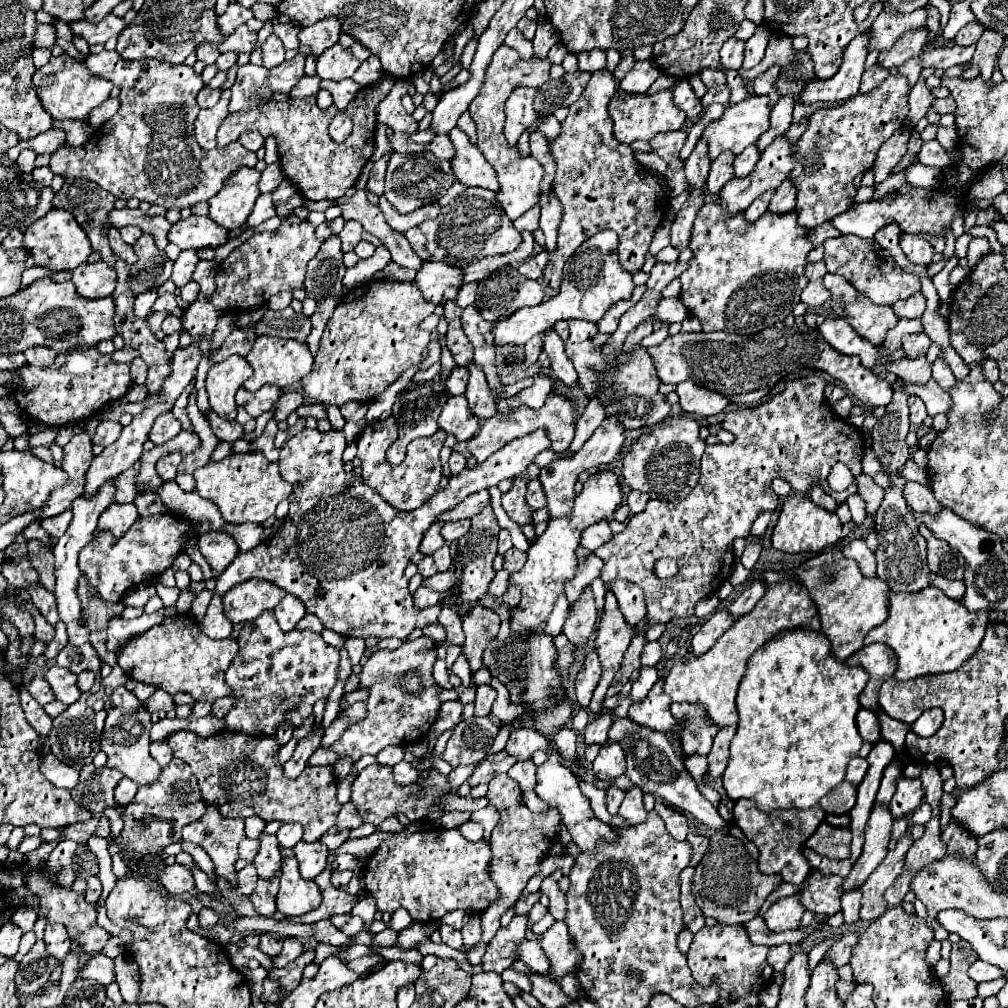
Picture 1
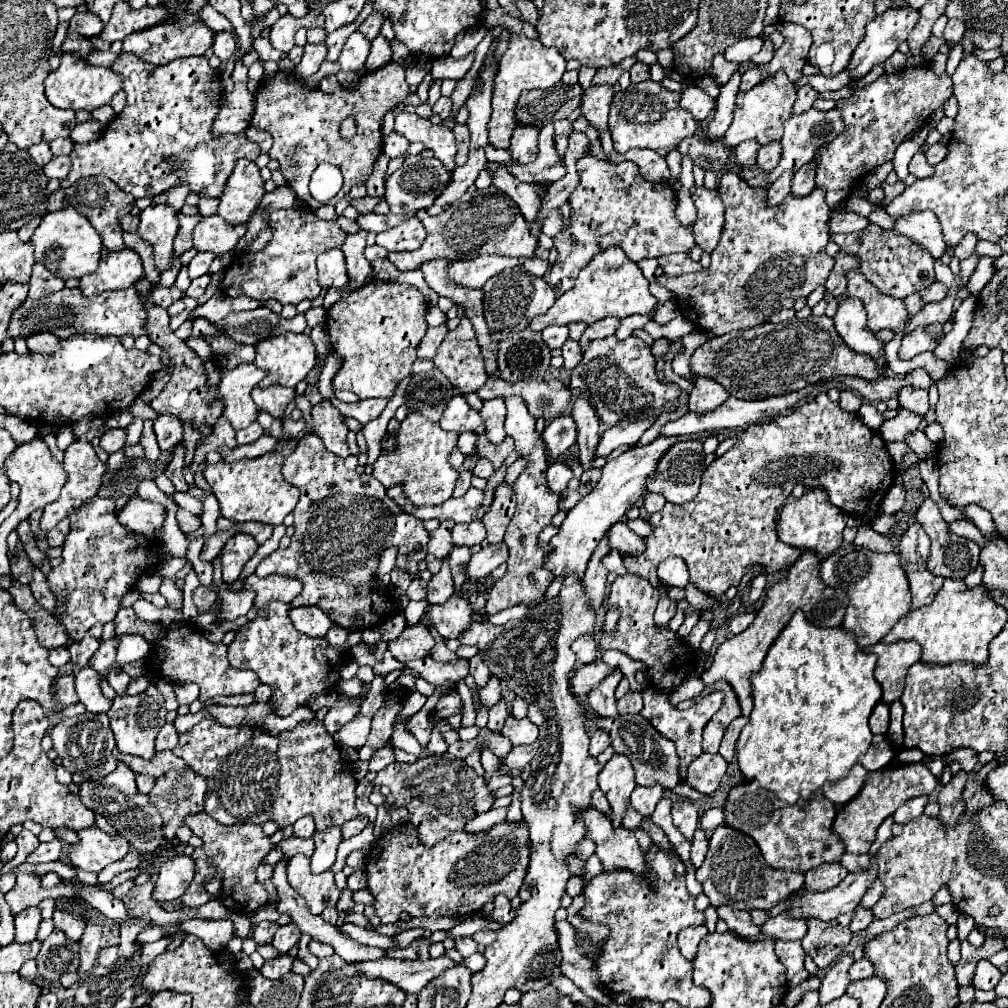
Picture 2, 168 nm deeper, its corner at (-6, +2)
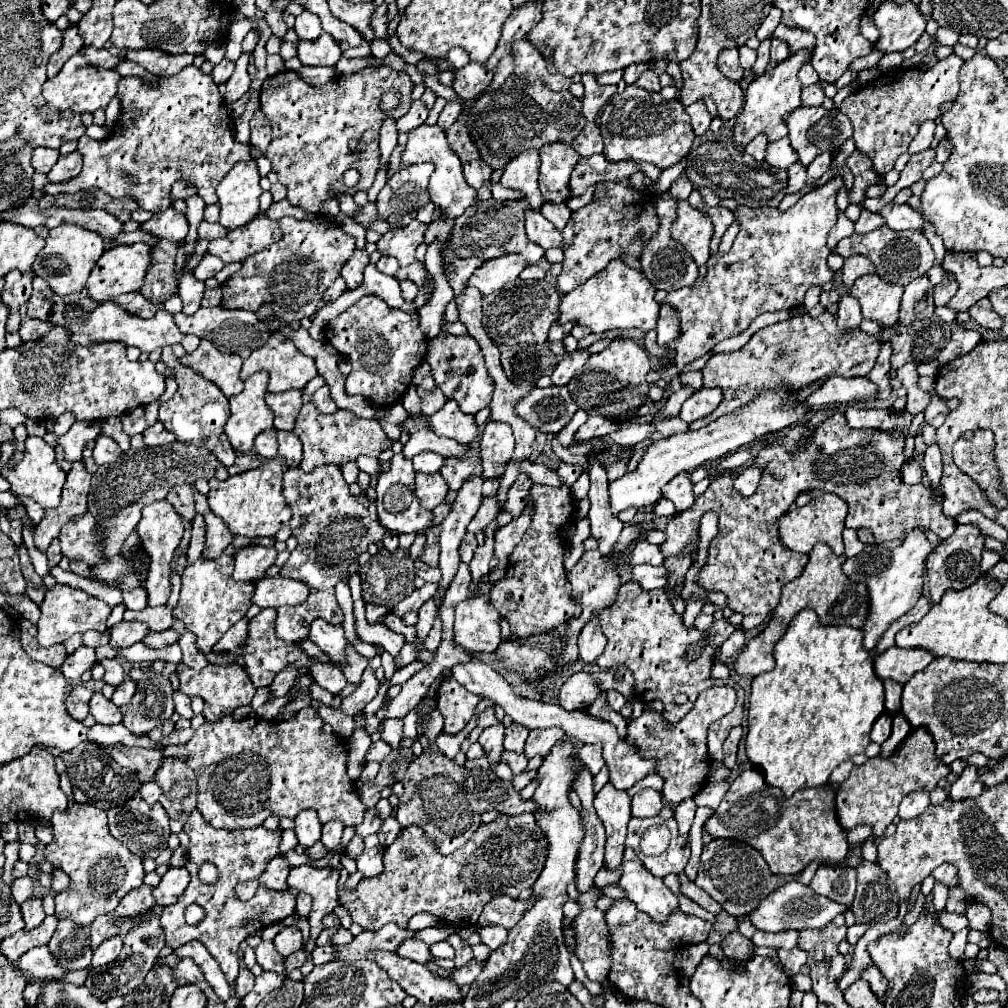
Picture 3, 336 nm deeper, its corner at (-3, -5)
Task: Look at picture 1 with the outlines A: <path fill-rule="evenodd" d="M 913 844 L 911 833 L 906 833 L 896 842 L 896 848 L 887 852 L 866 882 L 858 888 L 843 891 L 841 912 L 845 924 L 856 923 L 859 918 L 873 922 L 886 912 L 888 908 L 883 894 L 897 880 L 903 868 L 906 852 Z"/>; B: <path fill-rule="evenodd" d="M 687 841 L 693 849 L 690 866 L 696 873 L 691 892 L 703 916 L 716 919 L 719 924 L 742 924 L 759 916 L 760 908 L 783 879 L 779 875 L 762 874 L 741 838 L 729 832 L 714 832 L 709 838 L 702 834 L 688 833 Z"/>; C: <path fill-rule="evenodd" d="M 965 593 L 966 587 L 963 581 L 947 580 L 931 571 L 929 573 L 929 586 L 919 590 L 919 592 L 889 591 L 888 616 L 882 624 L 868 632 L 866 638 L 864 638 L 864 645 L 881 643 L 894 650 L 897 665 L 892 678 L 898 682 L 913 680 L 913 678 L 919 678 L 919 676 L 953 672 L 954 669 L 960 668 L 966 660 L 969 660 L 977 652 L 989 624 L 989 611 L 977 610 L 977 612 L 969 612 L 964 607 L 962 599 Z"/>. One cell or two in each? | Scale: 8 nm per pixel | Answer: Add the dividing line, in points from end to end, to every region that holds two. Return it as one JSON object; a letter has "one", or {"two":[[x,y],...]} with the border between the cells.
{"A":{"two":[[861,887],[860,902],[859,917]]},"B":{"two":[[709,838],[708,846],[698,863],[694,866]]},"C":{"two":[[929,585],[934,585],[949,597],[961,600]]}}

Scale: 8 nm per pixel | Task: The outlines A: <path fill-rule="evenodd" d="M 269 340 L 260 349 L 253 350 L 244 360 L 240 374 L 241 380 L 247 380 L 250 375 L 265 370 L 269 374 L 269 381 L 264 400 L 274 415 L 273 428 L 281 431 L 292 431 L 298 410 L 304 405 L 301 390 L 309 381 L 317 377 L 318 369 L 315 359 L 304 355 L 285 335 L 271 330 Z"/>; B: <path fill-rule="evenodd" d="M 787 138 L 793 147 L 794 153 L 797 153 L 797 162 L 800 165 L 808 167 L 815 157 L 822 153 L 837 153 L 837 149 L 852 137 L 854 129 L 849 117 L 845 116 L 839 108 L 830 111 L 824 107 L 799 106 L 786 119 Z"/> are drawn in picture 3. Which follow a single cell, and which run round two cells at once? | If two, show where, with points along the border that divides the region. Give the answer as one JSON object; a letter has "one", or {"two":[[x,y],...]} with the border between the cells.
{"A":{"two":[[300,390],[289,389],[282,392],[267,392]]},"B":"one"}

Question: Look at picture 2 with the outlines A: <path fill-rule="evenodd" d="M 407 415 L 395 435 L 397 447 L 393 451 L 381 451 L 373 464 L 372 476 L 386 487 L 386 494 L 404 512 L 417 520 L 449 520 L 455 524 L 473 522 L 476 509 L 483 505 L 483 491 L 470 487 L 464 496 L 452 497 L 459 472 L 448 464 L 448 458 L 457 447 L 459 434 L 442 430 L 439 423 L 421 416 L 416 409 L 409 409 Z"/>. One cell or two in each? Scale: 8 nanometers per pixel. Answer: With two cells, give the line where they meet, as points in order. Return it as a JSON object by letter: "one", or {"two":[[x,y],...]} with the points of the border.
{"A":{"two":[[386,487],[398,481],[402,486],[403,493],[415,505],[435,505],[451,497]]}}

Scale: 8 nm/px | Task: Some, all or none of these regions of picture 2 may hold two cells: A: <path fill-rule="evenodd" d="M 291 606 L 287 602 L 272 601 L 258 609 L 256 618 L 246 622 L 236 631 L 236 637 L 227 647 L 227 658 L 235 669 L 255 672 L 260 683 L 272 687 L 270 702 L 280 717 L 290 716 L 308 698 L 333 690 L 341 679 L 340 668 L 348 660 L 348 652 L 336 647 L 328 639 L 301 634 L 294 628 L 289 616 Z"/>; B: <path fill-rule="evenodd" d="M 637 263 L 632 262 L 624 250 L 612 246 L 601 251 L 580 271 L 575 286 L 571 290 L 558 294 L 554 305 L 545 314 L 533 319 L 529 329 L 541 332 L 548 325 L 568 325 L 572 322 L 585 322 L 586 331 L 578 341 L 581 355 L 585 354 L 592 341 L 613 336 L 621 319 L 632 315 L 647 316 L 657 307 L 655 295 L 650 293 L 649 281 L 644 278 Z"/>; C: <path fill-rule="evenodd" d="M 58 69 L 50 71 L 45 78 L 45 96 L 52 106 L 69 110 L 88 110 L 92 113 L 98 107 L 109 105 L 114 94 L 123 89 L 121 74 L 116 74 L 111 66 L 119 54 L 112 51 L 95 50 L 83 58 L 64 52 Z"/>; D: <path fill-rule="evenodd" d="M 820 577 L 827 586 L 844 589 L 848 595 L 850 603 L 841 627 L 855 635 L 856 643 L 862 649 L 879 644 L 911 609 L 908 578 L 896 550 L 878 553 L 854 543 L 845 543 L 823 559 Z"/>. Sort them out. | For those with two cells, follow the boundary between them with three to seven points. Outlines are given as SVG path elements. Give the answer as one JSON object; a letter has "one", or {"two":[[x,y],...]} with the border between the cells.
{"A":"one","B":{"two":[[620,319],[615,316],[607,316],[587,325]]},"C":{"two":[[83,58],[94,65],[110,67]]},"D":"one"}

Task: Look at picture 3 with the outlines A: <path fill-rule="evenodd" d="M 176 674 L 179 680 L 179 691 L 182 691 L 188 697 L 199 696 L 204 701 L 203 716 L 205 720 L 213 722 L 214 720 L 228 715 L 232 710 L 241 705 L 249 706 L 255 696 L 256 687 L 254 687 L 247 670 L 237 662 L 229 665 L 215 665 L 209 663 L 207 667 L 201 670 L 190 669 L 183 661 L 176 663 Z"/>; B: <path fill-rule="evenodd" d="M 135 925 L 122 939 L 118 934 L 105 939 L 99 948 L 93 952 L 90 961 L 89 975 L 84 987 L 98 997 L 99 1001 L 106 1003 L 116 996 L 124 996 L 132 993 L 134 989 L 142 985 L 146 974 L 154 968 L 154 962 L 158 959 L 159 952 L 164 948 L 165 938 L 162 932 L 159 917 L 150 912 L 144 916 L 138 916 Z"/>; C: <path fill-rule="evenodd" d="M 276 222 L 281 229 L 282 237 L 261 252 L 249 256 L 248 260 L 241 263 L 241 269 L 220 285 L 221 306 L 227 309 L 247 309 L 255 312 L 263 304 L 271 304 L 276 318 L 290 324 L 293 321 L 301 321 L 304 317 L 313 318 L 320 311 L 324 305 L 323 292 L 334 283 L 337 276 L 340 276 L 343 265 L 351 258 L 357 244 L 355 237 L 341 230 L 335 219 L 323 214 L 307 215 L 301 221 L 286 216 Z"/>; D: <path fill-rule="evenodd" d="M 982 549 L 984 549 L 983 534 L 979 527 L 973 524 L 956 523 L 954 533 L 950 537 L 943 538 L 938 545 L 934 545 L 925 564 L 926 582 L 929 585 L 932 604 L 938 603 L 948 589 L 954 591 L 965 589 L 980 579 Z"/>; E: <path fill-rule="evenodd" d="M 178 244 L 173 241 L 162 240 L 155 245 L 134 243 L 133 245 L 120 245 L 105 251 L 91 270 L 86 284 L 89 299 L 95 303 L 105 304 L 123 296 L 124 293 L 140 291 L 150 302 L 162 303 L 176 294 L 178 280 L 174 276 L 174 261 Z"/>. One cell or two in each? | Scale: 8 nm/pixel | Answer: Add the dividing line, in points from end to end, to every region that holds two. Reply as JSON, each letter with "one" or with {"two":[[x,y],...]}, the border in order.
{"A":"one","B":{"two":[[123,939],[119,954],[112,964],[90,968]]},"C":"one","D":"one","E":{"two":[[150,246],[149,264],[145,269],[140,290]]}}

